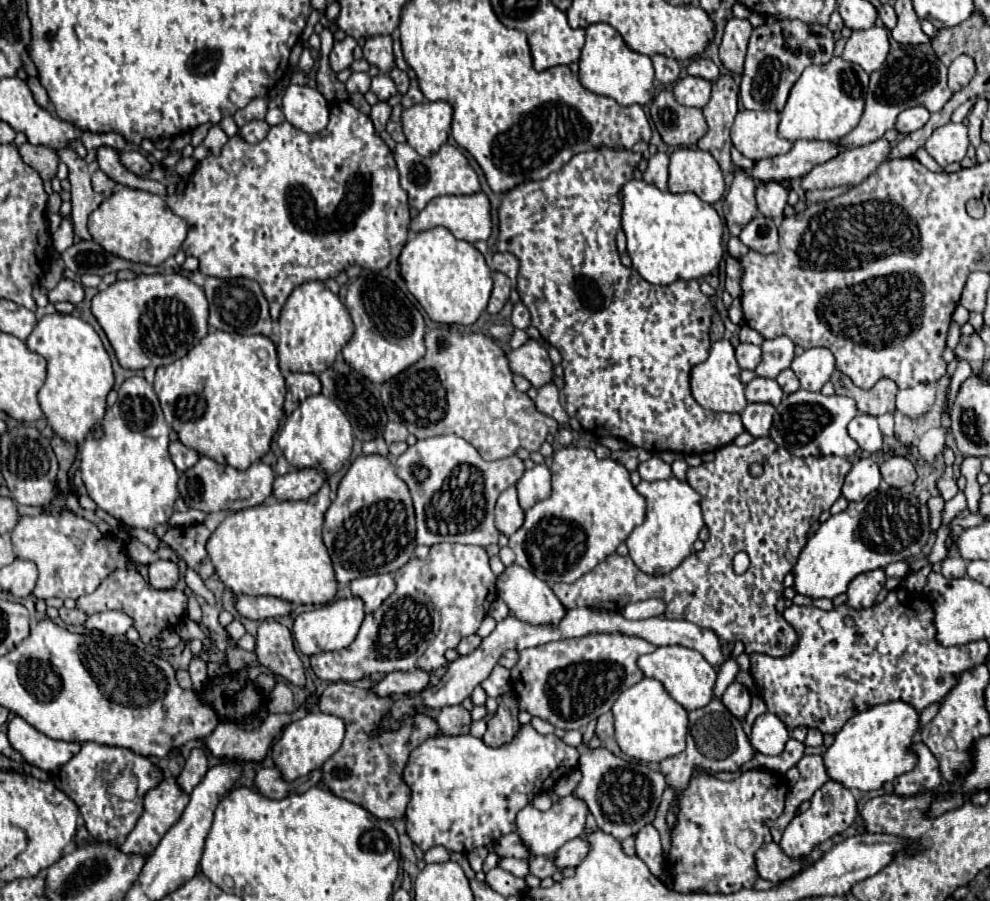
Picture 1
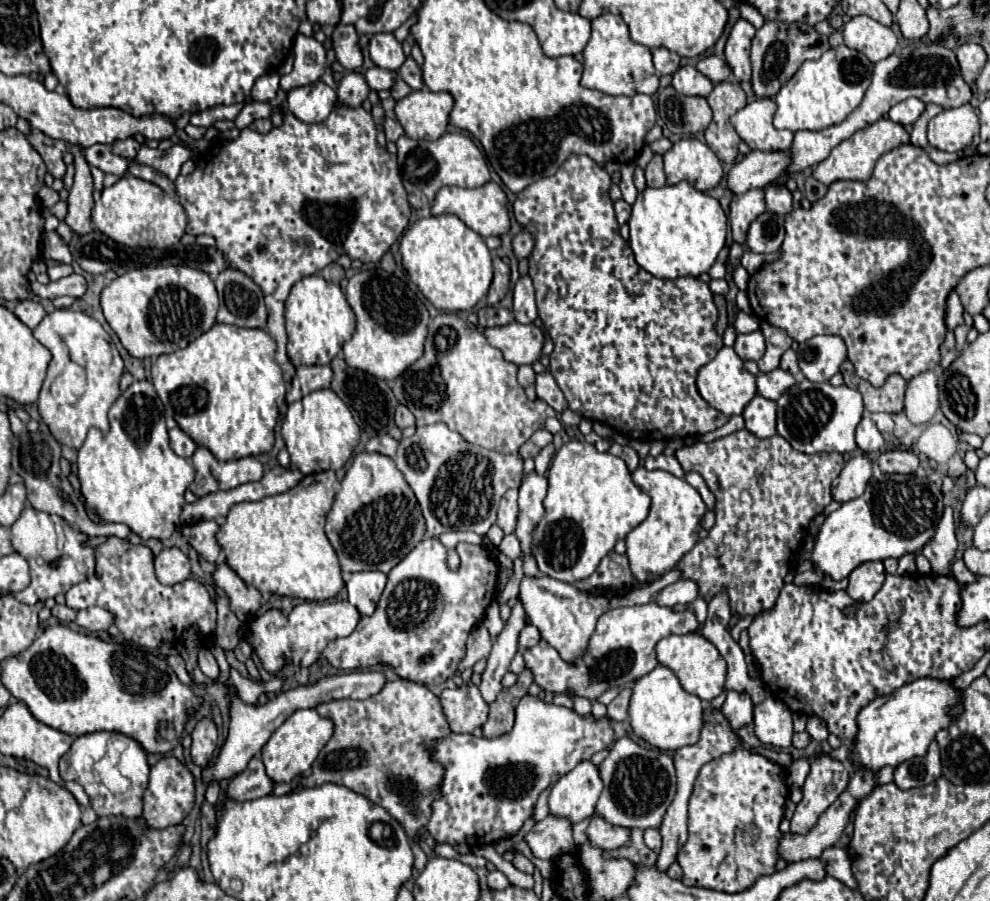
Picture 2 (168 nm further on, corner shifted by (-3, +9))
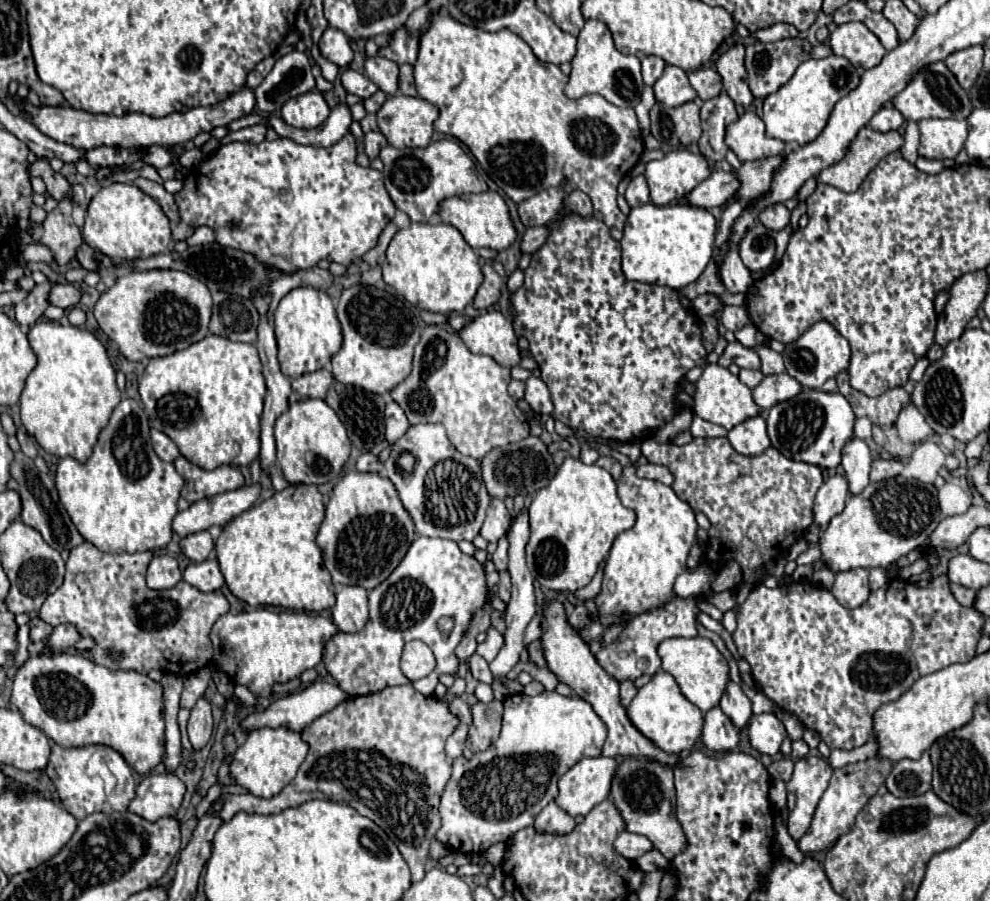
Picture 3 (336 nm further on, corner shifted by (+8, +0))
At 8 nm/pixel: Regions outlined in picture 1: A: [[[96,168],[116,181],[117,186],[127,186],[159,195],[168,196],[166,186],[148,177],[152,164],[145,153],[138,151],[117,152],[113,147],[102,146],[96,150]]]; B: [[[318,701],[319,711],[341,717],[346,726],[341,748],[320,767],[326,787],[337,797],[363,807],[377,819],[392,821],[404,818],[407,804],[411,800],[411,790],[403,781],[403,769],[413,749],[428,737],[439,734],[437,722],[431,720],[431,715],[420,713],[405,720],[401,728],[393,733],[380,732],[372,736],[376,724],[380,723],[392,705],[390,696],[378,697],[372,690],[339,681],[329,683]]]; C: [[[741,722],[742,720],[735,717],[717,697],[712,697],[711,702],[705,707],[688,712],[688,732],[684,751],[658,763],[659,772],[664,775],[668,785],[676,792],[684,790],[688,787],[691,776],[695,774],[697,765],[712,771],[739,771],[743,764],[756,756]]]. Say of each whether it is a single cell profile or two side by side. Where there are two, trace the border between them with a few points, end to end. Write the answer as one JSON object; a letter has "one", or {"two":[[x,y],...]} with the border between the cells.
{"A":{"two":[[120,152],[120,162],[129,170],[146,178]]},"B":"one","C":"one"}

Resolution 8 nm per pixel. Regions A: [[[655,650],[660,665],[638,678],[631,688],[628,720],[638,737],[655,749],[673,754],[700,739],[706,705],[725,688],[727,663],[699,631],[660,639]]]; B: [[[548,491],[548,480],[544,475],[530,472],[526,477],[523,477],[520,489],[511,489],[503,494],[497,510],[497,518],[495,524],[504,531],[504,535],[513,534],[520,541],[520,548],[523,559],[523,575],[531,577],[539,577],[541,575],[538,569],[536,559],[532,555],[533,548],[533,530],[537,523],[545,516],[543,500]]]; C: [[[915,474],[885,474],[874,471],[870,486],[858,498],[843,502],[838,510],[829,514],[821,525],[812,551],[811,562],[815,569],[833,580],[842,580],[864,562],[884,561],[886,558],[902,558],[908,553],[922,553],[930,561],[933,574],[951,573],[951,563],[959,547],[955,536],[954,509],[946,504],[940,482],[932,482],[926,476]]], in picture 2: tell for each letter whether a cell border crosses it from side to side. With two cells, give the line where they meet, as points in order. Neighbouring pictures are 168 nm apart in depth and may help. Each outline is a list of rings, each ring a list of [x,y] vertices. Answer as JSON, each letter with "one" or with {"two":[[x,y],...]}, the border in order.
{"A":{"two":[[660,665],[665,665],[687,691],[695,694],[706,704]]},"B":{"two":[[519,489],[516,500],[518,513],[515,519],[514,532]]},"C":{"two":[[946,504],[932,537],[921,548],[920,552]]}}

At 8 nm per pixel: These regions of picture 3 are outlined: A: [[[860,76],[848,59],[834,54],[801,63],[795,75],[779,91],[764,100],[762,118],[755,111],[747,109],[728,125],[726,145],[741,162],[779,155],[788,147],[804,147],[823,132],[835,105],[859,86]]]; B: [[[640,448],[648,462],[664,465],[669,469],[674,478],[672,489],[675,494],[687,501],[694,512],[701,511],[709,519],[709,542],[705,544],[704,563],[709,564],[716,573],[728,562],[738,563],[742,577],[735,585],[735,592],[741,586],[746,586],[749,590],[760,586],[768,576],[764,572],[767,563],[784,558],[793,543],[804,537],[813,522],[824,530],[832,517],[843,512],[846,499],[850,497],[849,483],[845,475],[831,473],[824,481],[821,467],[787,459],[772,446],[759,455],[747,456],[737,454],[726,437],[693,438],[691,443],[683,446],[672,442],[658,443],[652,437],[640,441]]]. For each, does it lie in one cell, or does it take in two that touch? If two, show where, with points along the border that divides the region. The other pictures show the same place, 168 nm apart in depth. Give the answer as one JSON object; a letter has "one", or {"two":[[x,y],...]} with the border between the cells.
{"A":{"two":[[762,117],[765,127],[764,132],[773,138],[782,140],[787,147]]},"B":{"two":[[824,481],[815,493],[812,506],[814,521]]}}

